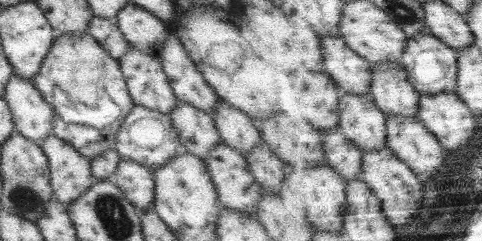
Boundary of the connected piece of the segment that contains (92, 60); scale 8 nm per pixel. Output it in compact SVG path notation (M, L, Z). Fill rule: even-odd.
M70 32L70 34L58 34L56 33L54 37L54 43L52 44L52 47L49 49L49 52L47 53L47 56L45 57L45 60L41 63L41 68L39 69L39 72L33 77L32 80L33 84L35 85L35 88L41 93L41 98L43 98L44 101L47 101L50 105L51 108L54 110L54 116L55 116L55 126L63 126L65 127L65 130L63 130L63 134L56 134L57 136L60 136L61 139L65 140L65 142L69 142L71 145L75 147L75 150L79 152L79 154L82 154L83 156L86 156L86 158L93 160L96 156L99 156L104 150L107 150L108 148L114 148L115 143L116 143L116 135L119 130L119 127L121 126L122 122L125 120L125 117L129 114L129 111L133 108L134 102L132 101L131 95L129 94L126 82L125 82L125 77L123 76L122 70L120 69L120 64L118 59L113 58L98 42L91 36L88 32L84 32L83 34L79 33L76 34L76 32ZM57 92L63 92L69 100L73 100L73 102L79 102L79 104L65 104L65 116L69 116L69 120L85 120L85 116L89 116L89 112L85 112L85 108L81 108L81 104L83 106L87 106L89 110L95 110L95 118L109 118L111 122L109 124L105 124L103 128L97 128L97 130L101 130L103 134L81 134L81 126L77 124L77 122L65 122L61 116L59 116L59 112L57 112L57 102L55 102L55 94Z

